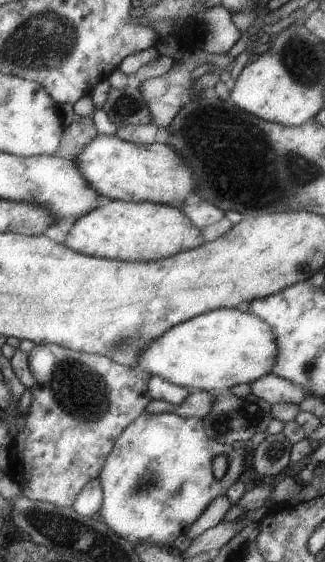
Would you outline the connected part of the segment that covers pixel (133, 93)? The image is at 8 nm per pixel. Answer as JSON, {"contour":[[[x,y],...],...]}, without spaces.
{"contour":[[[125,86],[112,88],[103,110],[108,118],[118,126],[147,125],[153,122],[152,115],[138,88]]]}

